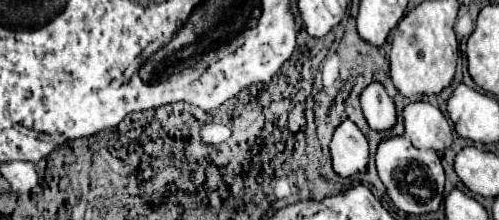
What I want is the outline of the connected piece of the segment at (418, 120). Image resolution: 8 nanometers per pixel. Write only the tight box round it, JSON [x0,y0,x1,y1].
[403,102,453,152]

